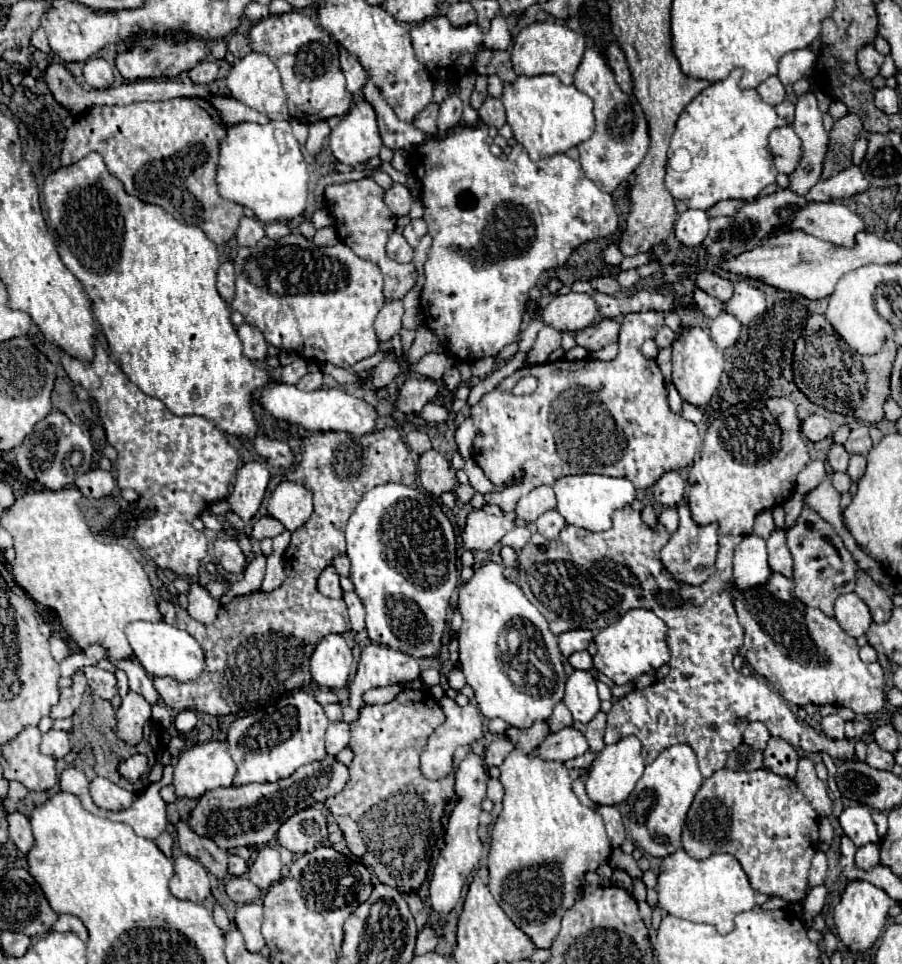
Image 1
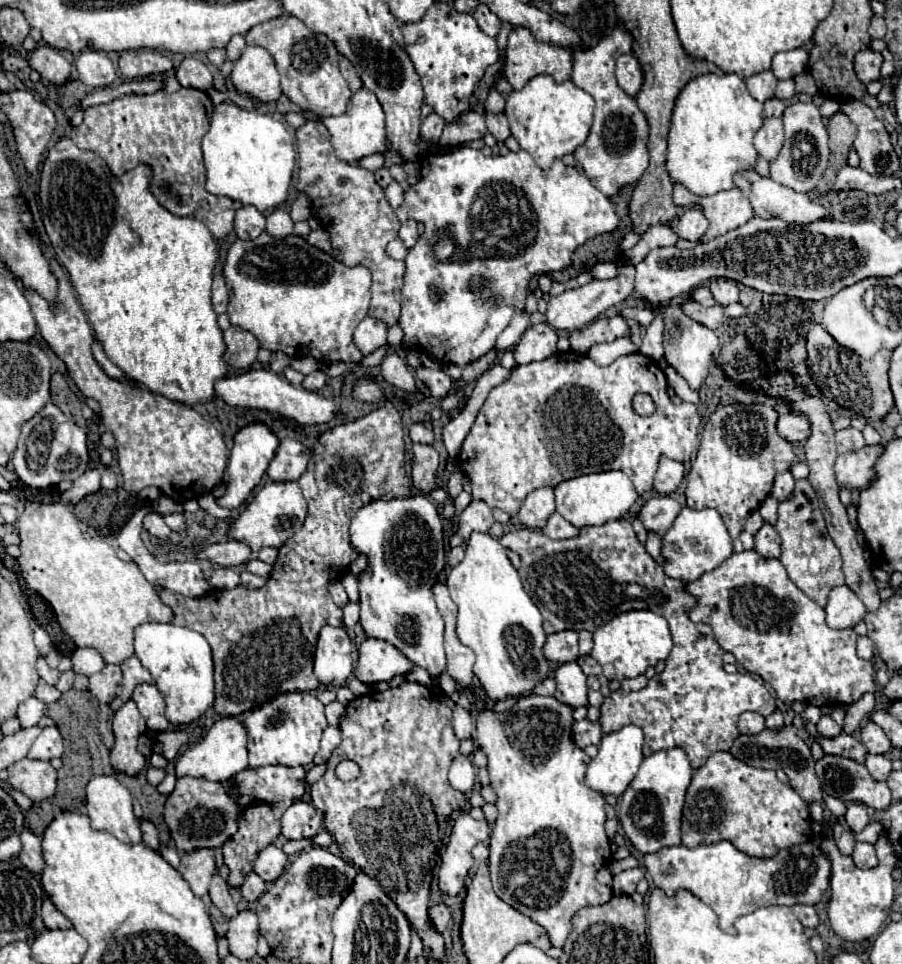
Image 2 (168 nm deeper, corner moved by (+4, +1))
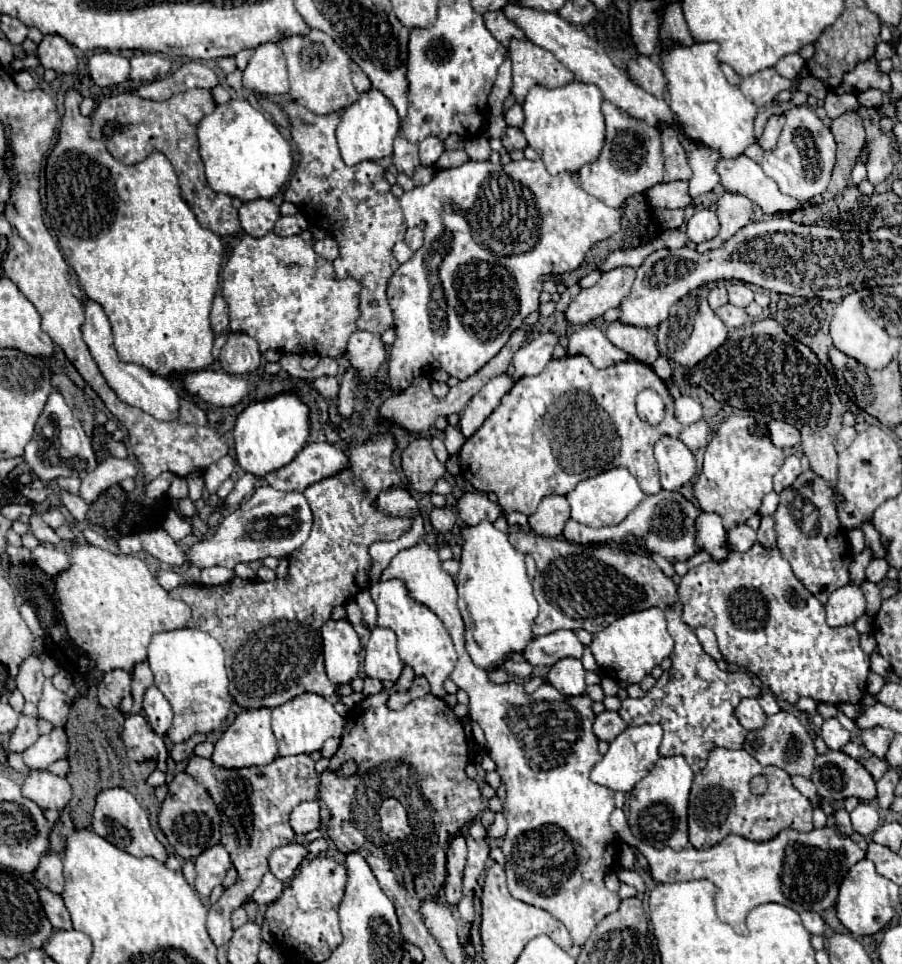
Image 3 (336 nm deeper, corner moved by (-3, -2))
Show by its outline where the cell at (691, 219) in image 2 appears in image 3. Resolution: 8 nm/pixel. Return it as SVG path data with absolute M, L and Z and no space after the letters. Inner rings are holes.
M703 208L693 214L693 218L687 220L687 238L695 244L711 240L719 234L719 218L713 210Z

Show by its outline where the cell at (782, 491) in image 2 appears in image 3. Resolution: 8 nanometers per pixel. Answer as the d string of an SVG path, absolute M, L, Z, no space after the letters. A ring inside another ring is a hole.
M795 454L787 456L785 462L783 462L783 466L781 466L781 468L777 470L777 474L775 474L775 492L781 492L783 488L791 486L791 484L797 480L799 474L801 474L799 456L795 456Z

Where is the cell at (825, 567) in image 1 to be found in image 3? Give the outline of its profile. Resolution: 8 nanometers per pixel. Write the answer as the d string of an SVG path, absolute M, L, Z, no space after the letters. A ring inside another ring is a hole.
M813 470L801 472L797 482L779 494L779 506L773 518L781 556L821 604L827 602L833 590L849 584L849 562L853 554L847 542L847 532L837 518L835 494L825 478L813 474Z

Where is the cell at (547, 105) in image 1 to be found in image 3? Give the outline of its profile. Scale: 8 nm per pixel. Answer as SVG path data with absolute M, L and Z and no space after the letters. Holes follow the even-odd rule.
M573 80L561 88L545 88L545 86L533 86L527 94L527 100L523 104L525 110L525 124L523 124L523 134L529 142L529 146L541 156L545 162L549 174L557 172L579 172L581 166L591 164L599 158L601 148L605 144L605 118L601 112L603 104L603 94L597 86L593 84L583 84L579 80Z

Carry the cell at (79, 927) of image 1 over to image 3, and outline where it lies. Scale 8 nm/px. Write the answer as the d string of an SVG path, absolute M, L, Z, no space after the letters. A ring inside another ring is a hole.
M39 888L39 900L43 904L43 910L49 918L49 922L53 924L55 930L71 930L71 918L69 912L63 904L63 898L59 894L49 892L47 888Z

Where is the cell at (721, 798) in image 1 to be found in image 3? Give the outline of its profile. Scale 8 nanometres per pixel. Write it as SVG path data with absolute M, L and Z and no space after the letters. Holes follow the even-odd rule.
M711 750L703 770L695 774L689 796L689 842L695 848L711 848L719 844L727 834L739 834L755 842L777 836L785 826L799 832L813 830L813 806L793 786L791 776L777 766L761 766L745 750ZM757 774L765 774L769 790L763 796L753 796L749 780Z

